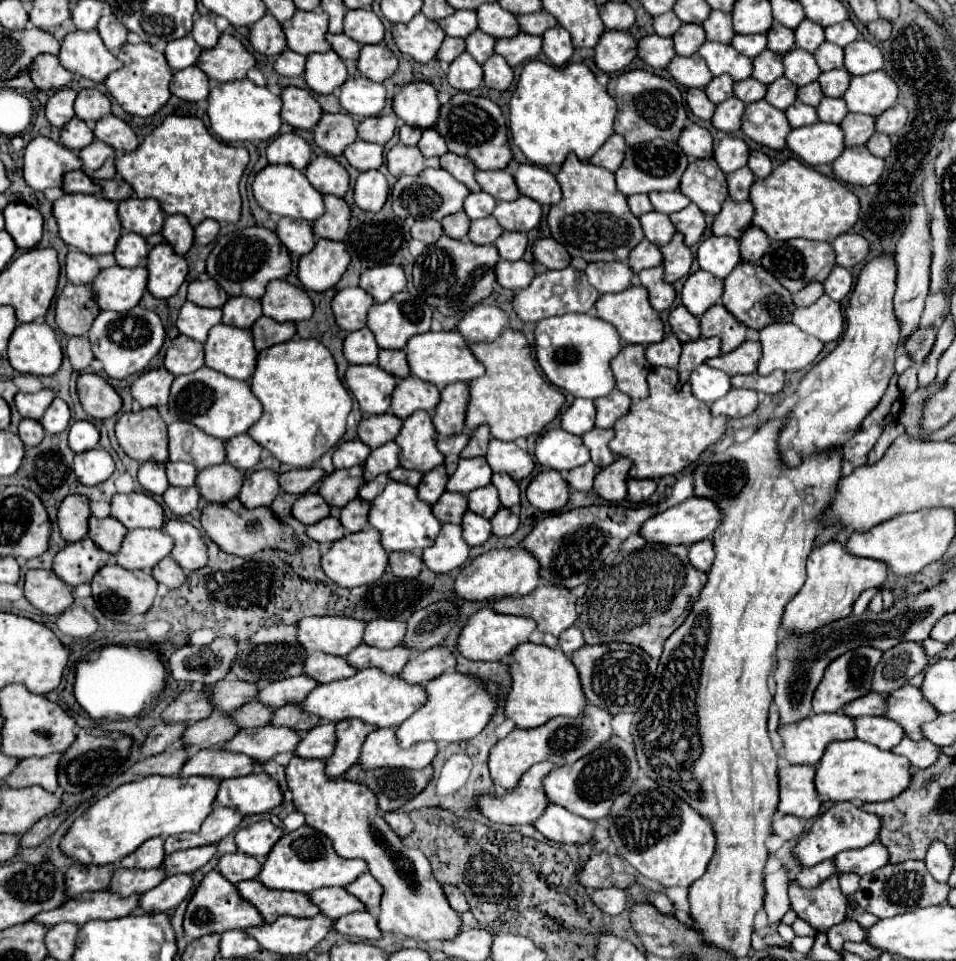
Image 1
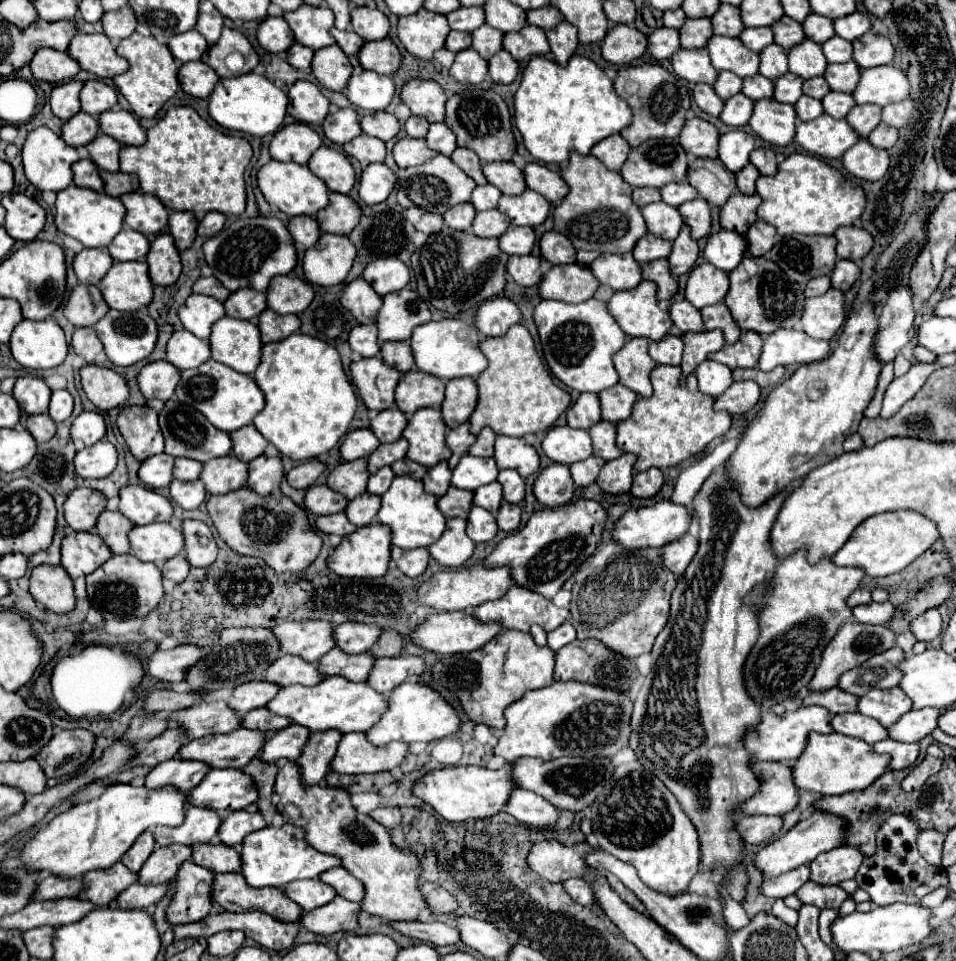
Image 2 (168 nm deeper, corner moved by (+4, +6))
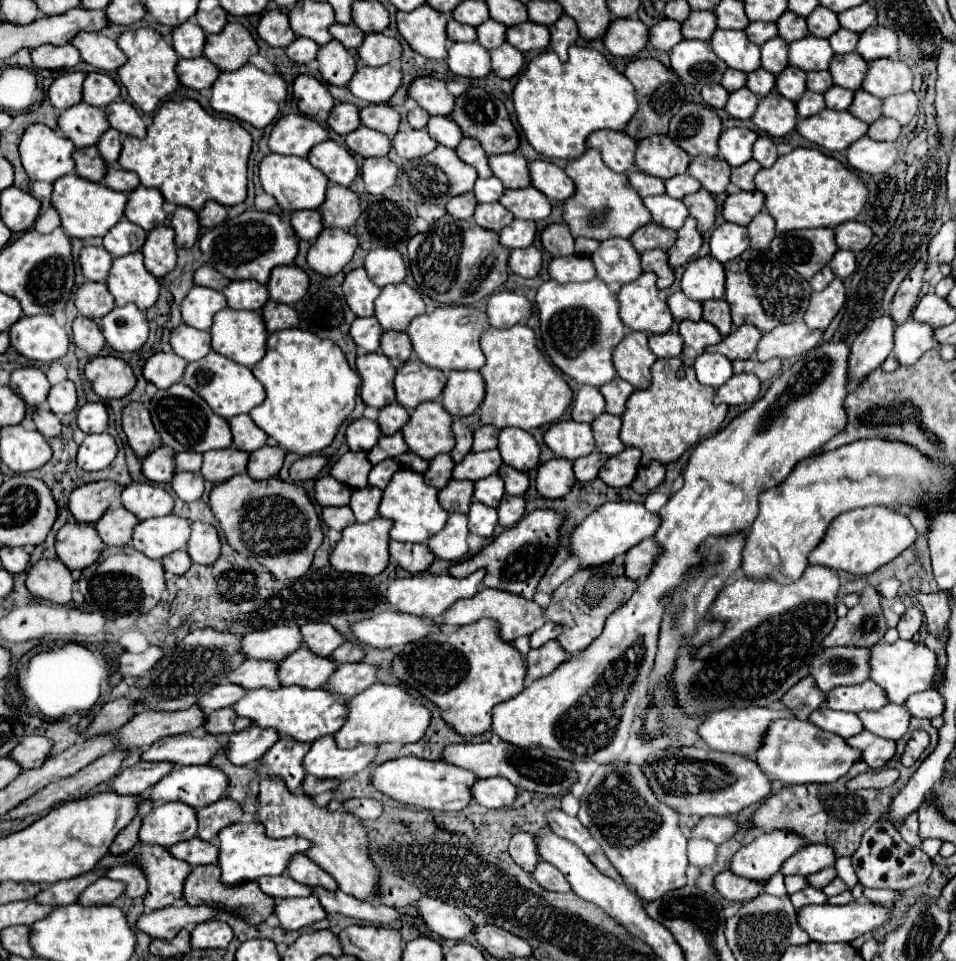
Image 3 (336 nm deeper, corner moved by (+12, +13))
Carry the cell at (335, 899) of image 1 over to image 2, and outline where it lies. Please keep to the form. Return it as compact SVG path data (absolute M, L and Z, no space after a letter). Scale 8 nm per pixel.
M304 880L304 882L290 882L282 890L290 900L294 900L302 910L314 910L330 902L336 892L330 886L324 886L320 880Z

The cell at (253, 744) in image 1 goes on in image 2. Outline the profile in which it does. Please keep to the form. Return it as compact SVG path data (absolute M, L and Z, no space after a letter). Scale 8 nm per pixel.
M238 728L238 730L230 732L230 734L208 734L208 738L196 738L192 742L182 744L178 756L182 760L206 762L210 768L238 768L240 770L260 752L260 746L264 744L264 738L266 738L264 732L244 730L244 728Z

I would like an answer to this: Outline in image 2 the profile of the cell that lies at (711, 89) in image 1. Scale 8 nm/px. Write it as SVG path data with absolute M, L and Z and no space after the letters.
M720 72L718 80L714 84L714 90L720 94L720 98L728 100L730 96L734 96L742 90L742 78L732 72Z

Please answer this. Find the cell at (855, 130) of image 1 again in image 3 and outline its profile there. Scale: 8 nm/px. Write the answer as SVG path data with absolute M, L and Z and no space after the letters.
M858 89L854 93L854 101L852 101L848 111L864 123L874 123L882 115L882 99Z

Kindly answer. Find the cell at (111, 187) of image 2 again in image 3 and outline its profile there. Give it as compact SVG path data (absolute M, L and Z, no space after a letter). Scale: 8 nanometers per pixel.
M108 167L106 177L104 177L104 185L110 189L116 189L116 191L122 191L122 193L130 193L132 189L136 189L140 185L140 179L136 173Z

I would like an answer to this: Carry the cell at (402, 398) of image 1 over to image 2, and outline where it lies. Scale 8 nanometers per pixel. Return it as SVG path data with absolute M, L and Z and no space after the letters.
M410 370L396 388L396 406L412 416L420 408L440 408L444 400L444 382L432 374Z

